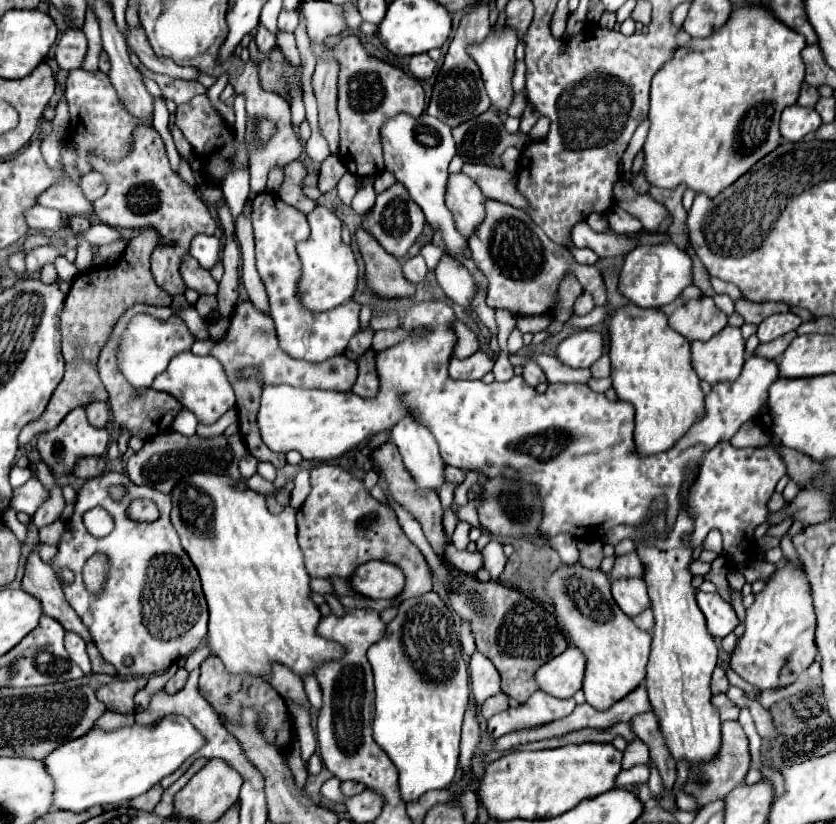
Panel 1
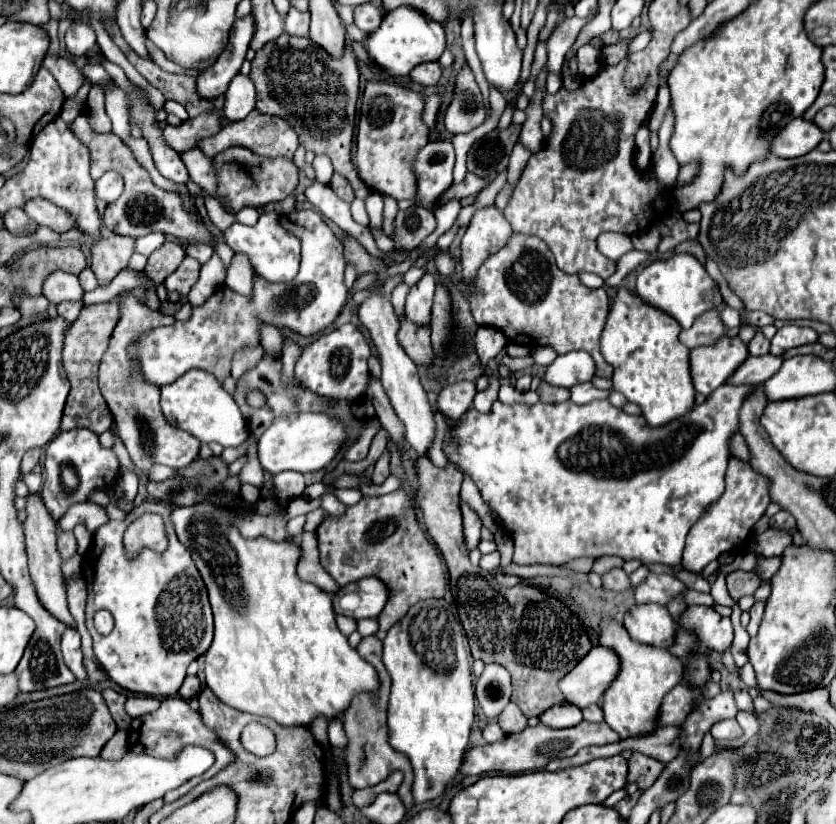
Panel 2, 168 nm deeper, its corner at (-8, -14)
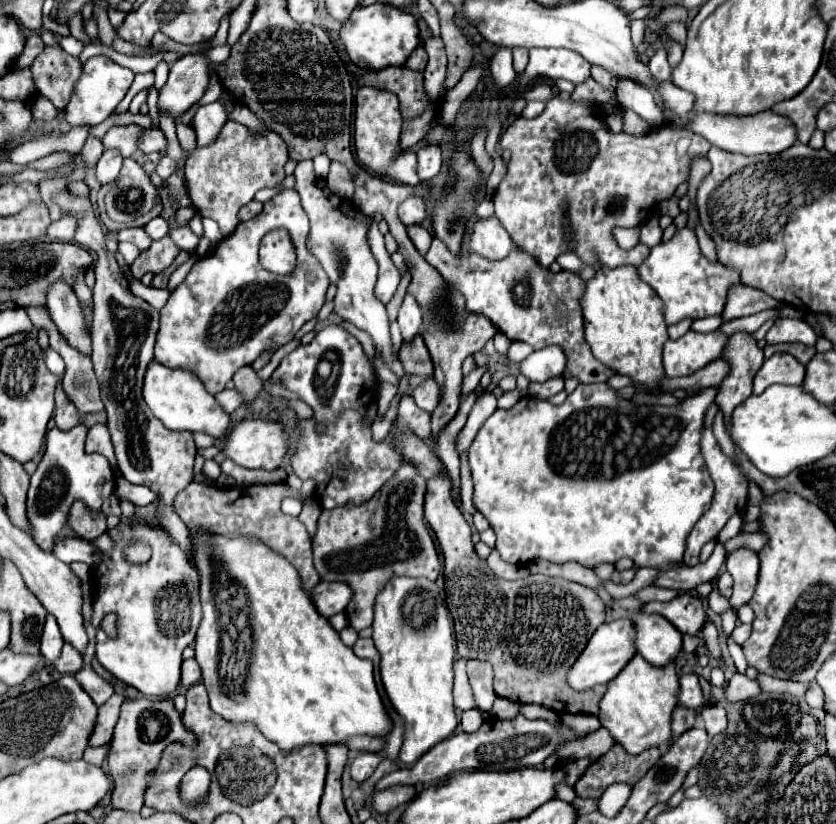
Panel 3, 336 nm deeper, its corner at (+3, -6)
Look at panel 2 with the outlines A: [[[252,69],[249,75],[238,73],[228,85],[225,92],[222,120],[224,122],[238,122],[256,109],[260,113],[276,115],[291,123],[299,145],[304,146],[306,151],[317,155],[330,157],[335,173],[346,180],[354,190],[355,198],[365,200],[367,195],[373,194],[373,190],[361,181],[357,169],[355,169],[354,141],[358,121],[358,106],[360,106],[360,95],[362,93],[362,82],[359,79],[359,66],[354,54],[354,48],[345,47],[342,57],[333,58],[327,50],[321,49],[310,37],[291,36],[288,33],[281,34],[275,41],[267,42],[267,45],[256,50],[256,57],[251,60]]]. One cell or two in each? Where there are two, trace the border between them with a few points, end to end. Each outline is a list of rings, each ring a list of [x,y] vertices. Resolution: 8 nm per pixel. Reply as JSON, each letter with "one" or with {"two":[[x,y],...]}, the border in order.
{"A":{"two":[[249,74],[255,90],[255,108]]}}

